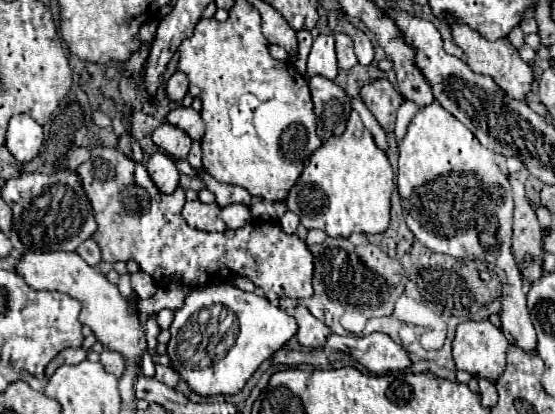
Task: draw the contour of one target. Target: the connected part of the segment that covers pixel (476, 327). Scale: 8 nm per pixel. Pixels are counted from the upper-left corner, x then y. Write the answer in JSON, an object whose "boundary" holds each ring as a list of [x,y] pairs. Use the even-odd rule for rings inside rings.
{"boundary":[[[465,321],[457,327],[457,335],[453,341],[453,359],[457,369],[465,369],[475,377],[483,377],[495,383],[505,371],[507,351],[509,351],[509,343],[505,335],[491,321]]]}

